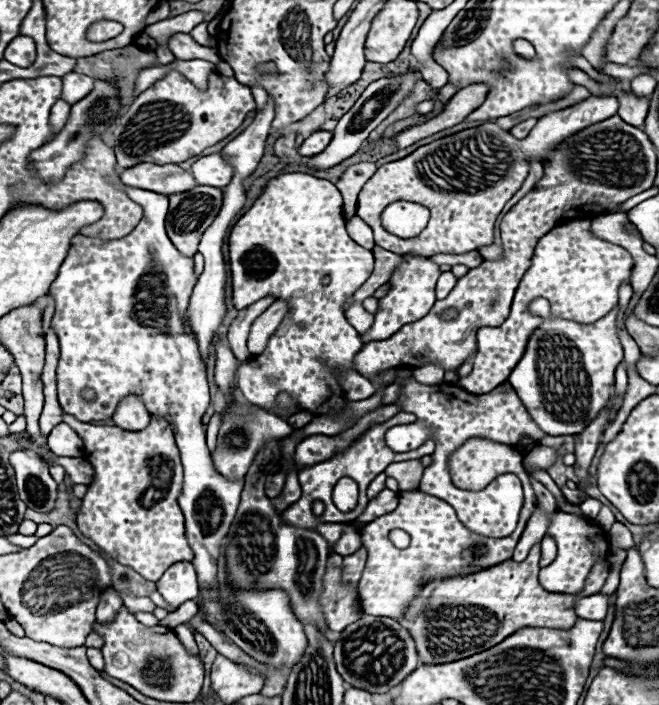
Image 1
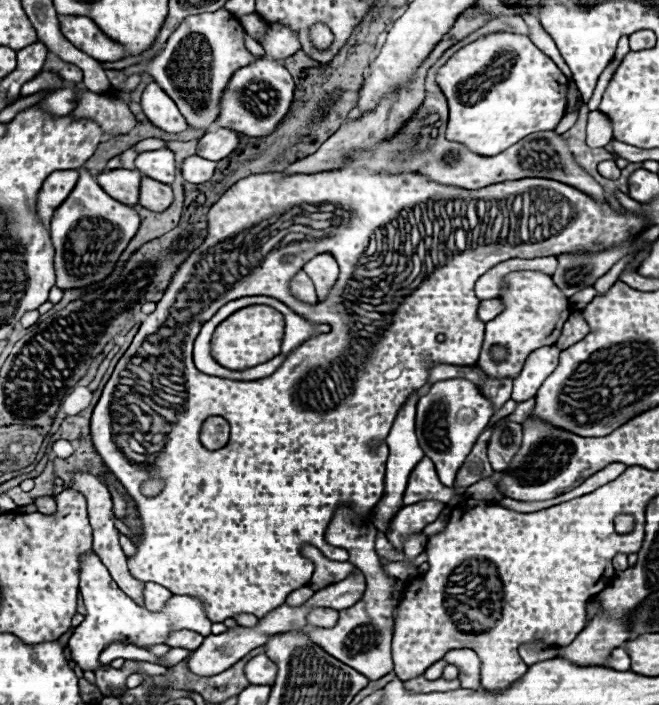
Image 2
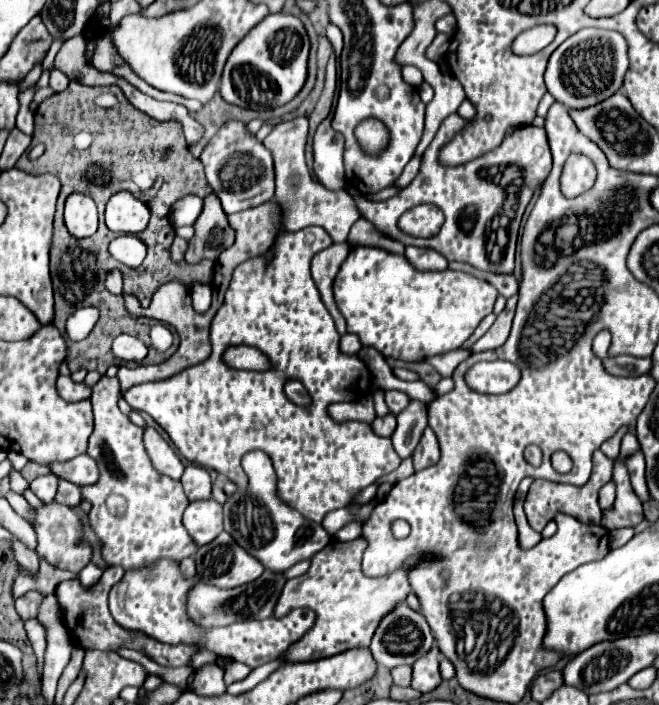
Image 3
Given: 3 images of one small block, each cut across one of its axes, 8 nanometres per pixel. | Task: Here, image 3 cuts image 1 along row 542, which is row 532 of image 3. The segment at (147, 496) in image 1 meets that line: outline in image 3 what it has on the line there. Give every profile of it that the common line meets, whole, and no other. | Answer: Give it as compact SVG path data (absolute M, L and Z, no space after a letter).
M102 376L102 380L96 386L92 386L94 432L90 436L86 452L100 464L100 484L94 484L92 488L80 488L80 490L82 490L84 500L88 500L92 504L88 518L90 518L90 524L94 528L96 536L102 540L102 558L110 566L122 566L124 570L128 570L128 568L134 568L140 564L156 562L160 558L172 558L172 560L180 562L182 558L194 556L198 546L182 524L182 514L184 514L186 506L190 504L190 500L186 498L180 482L160 474L152 466L148 452L144 448L144 442L142 442L144 430L138 428L136 424L132 424L130 418L120 412L118 400L120 400L120 382L116 380L116 376L114 378Z

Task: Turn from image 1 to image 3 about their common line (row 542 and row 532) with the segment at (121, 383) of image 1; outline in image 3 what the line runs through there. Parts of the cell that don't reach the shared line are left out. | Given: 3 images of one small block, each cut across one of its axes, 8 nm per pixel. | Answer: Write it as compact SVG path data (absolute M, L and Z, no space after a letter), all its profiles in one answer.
M212 498L190 502L184 512L184 526L198 546L212 542L224 530L222 506Z

